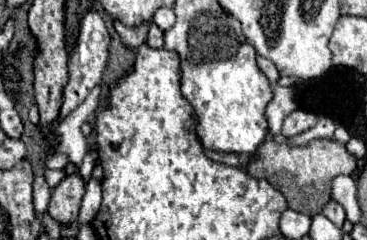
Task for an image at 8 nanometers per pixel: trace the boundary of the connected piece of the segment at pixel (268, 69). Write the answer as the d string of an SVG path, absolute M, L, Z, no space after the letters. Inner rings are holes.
M257 56L257 66L259 66L259 70L269 78L271 84L277 84L277 80L279 80L279 72L277 72L277 68L273 66L273 62L269 62L267 58Z

